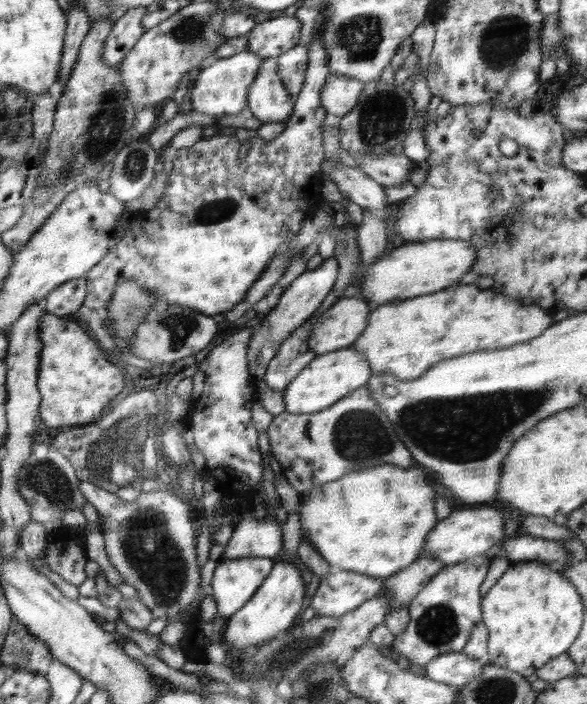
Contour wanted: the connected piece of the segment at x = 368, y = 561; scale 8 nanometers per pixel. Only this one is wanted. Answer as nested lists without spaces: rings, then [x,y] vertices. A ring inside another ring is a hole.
[[[416,463],[410,467],[374,465],[310,488],[300,511],[301,536],[314,545],[333,570],[344,569],[380,579],[390,578],[418,559],[430,530],[439,522],[435,514],[438,494],[430,481],[431,472]]]

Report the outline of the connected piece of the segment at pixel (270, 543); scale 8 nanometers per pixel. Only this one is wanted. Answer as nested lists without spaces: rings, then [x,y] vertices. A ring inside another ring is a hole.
[[[265,518],[235,522],[222,560],[250,556],[273,558],[284,549],[281,525],[277,519]]]

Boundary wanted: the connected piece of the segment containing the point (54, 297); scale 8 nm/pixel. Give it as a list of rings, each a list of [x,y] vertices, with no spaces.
[[[83,277],[64,282],[45,297],[47,312],[59,318],[67,318],[81,308],[86,294]]]

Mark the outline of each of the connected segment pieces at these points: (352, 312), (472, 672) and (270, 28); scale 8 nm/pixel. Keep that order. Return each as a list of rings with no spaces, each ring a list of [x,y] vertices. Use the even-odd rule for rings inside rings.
[[[344,298],[336,302],[322,317],[318,318],[318,322],[312,326],[310,338],[308,338],[308,351],[314,351],[316,356],[328,354],[338,349],[350,347],[353,342],[360,336],[364,328],[368,326],[368,316],[371,314],[372,308],[365,300],[359,298]]]
[[[460,652],[440,654],[424,666],[424,676],[436,682],[460,687],[478,678],[486,666],[486,661],[486,658],[472,658]]]
[[[284,16],[256,24],[248,36],[247,49],[263,59],[279,57],[298,45],[302,23],[295,16]]]

